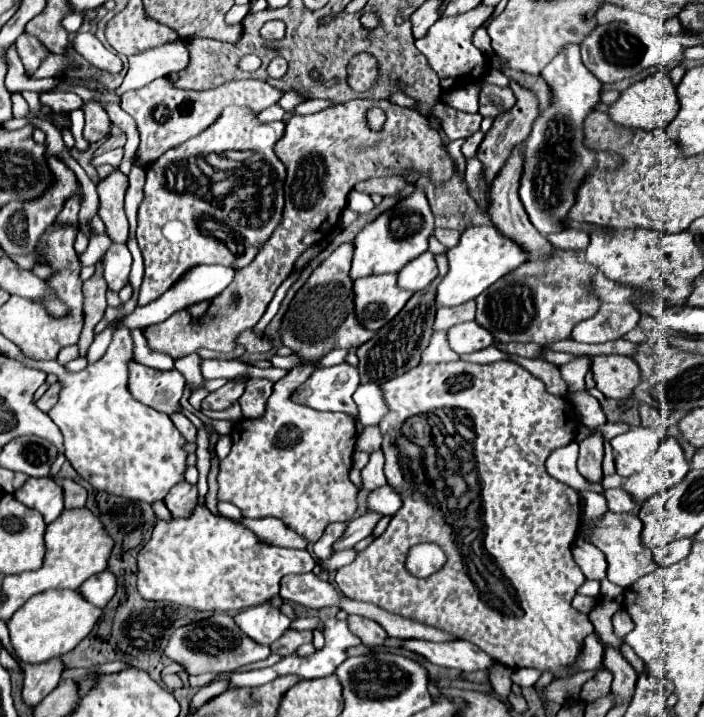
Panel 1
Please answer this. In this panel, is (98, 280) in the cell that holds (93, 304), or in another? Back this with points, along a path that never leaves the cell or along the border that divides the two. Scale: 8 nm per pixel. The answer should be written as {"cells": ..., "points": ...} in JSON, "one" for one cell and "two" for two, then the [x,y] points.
{"cells":"one","points":[[90,300]]}

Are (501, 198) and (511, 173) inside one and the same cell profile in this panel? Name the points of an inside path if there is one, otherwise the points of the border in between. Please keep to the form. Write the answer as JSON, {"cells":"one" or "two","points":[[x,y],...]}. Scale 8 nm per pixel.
{"cells":"one","points":[[506,186]]}

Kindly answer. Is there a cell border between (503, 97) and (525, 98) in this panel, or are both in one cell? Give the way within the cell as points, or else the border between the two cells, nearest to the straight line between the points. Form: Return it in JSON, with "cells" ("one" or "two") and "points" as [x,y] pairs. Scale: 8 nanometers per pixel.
{"cells":"two","points":[[495,119],[500,114],[511,110],[514,104],[516,104],[514,92],[509,87]]}

